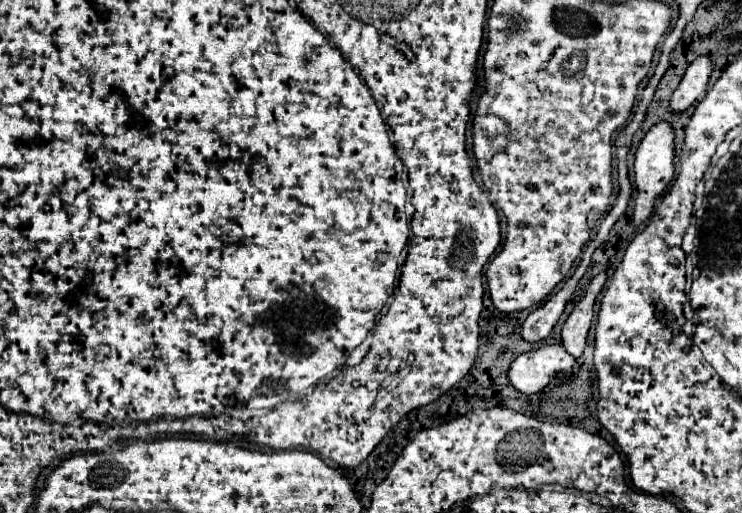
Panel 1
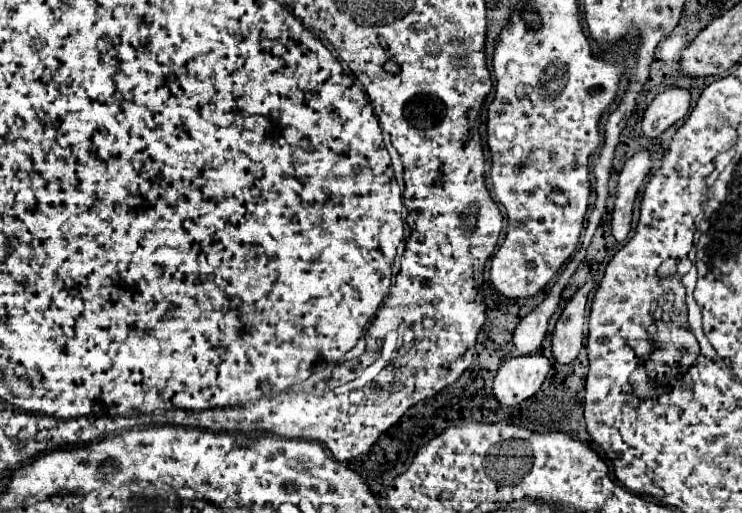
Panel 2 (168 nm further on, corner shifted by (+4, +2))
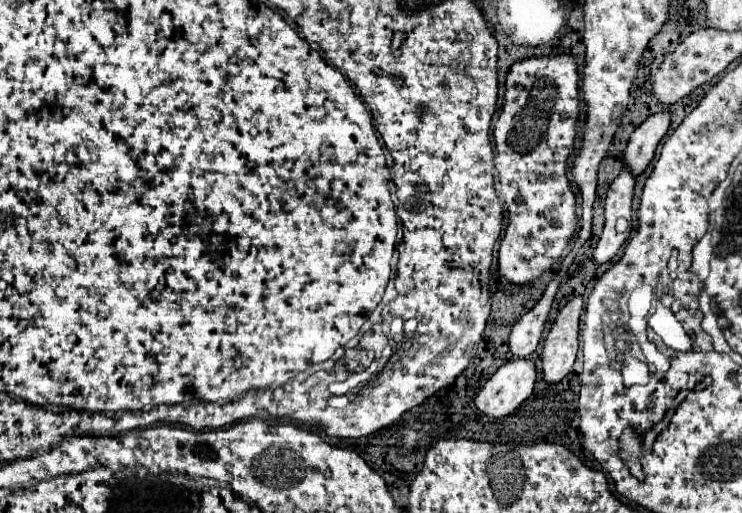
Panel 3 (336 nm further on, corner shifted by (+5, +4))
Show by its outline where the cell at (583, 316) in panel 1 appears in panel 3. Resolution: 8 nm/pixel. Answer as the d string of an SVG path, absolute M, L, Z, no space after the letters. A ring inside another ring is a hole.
M575 296L567 306L559 312L557 320L553 322L541 352L541 370L543 380L547 384L561 382L575 362L577 346L579 346L579 316L583 310L581 296Z

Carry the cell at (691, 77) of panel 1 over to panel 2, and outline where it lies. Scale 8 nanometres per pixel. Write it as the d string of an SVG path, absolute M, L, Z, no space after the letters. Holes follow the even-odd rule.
M668 88L662 94L658 94L652 104L648 106L644 120L642 120L642 132L646 138L660 136L668 126L672 126L676 120L684 118L690 108L690 92L688 88Z

